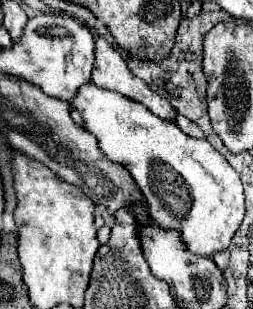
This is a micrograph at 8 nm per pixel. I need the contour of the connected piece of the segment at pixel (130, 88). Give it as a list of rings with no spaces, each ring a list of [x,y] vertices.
[[[80,21],[80,23],[84,23],[84,27],[88,27],[90,31],[92,31],[92,35],[94,35],[94,41],[96,41],[96,61],[94,61],[94,69],[92,69],[92,83],[94,85],[98,85],[98,87],[104,87],[104,89],[110,89],[110,91],[118,91],[118,93],[122,93],[124,97],[128,97],[128,99],[134,99],[134,101],[138,101],[138,103],[142,103],[144,107],[148,107],[154,115],[158,115],[160,119],[166,119],[166,121],[174,121],[174,117],[176,117],[176,111],[172,109],[172,105],[166,101],[166,99],[162,99],[158,93],[154,93],[142,79],[138,79],[136,75],[132,75],[132,71],[128,69],[128,65],[126,65],[126,61],[124,61],[124,57],[90,25],[90,23],[86,23],[86,21]]]

